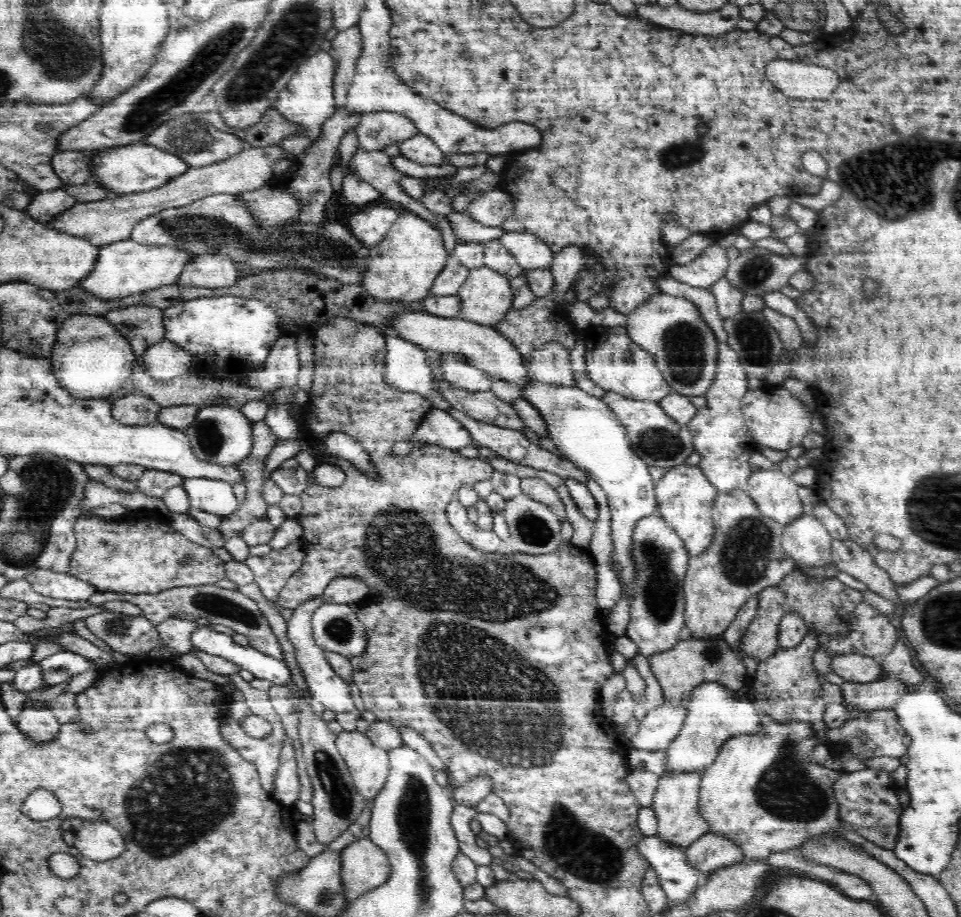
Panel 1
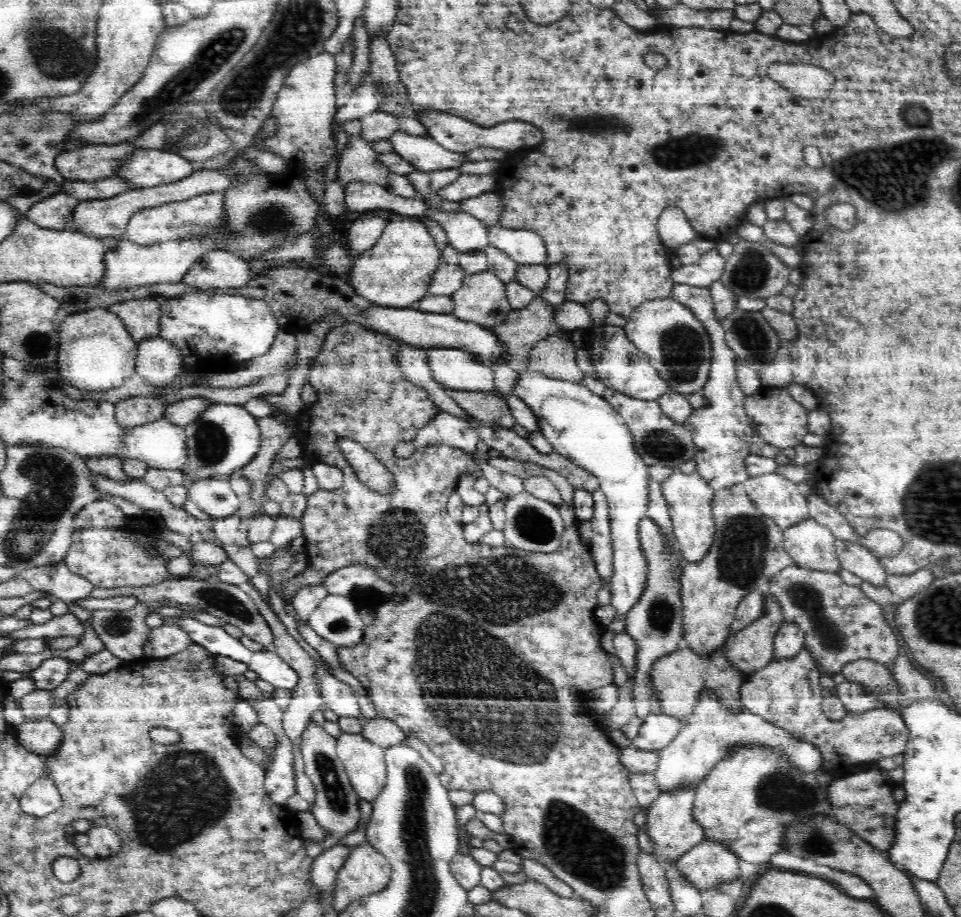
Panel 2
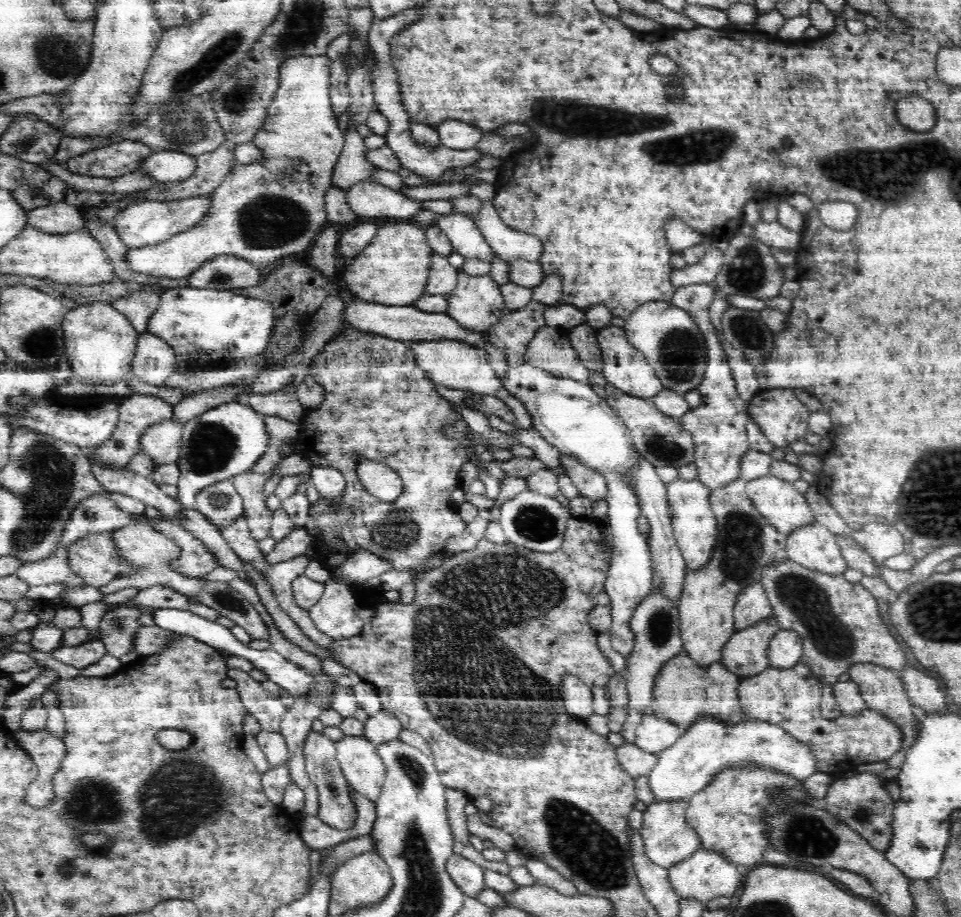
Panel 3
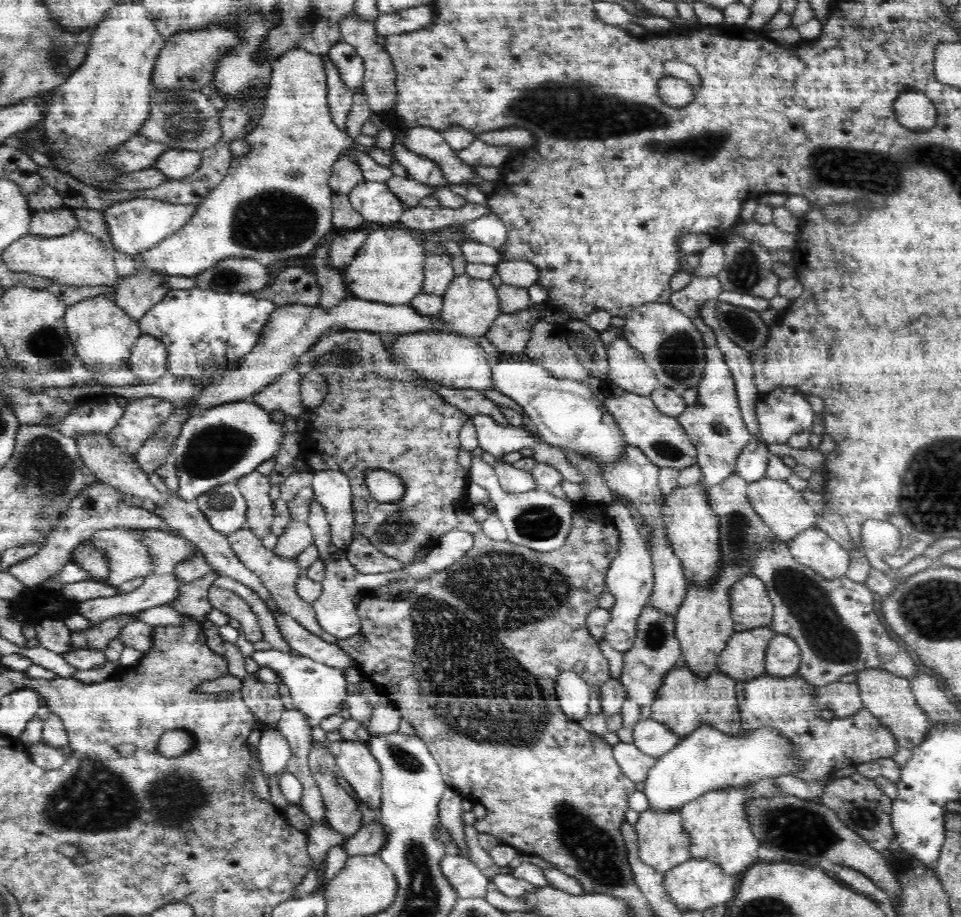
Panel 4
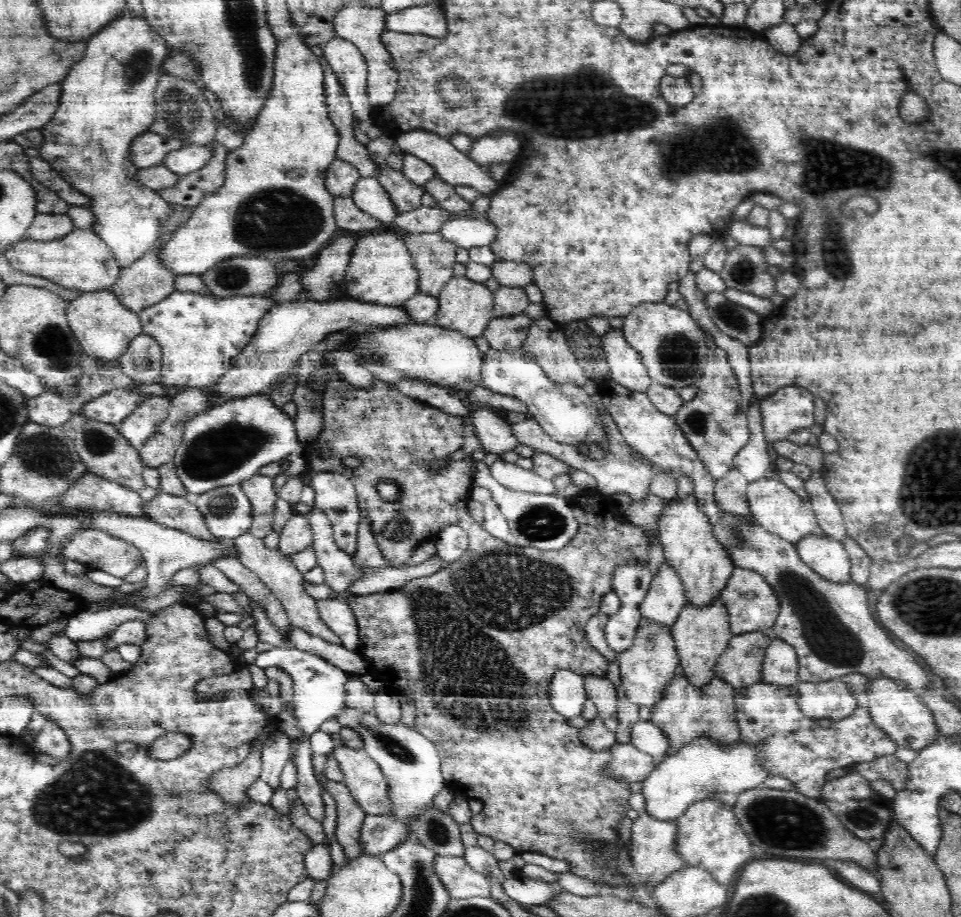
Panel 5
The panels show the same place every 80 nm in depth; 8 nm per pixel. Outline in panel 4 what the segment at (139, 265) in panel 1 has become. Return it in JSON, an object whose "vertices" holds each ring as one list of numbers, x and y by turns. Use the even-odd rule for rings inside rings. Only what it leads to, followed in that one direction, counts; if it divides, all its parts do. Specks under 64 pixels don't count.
{"vertices":[[292,47,274,61,262,118,245,139,252,144,250,154,234,158,227,176,206,196,190,222,152,249,136,256,138,264,164,275,195,277,228,256,253,258,270,266,278,260,308,254,322,242,322,238,332,230,333,197,329,179,333,174,333,165,353,142,346,131,339,130,333,123,328,106,324,62,320,55,310,54,301,47]]}

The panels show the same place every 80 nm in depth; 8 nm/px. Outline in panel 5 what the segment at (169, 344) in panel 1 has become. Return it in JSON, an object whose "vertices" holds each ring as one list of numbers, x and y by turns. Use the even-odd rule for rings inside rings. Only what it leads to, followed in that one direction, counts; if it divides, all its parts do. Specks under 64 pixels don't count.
{"vertices":[[142,333,130,342,117,363,136,383,156,383,162,374,162,349,154,337]]}

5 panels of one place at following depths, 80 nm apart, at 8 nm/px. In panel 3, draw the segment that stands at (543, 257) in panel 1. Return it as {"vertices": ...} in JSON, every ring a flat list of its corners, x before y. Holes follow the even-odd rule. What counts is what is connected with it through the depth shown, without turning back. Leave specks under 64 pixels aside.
{"vertices":[[484,201,482,205,482,210,475,216,476,225,495,254,506,262,539,261,543,246,537,238,526,233,514,232,507,224,504,224,492,201]]}

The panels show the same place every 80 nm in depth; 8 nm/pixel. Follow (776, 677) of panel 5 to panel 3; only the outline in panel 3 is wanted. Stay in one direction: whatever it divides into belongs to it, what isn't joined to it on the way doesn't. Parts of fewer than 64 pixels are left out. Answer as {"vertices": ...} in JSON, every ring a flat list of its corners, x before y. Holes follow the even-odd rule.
{"vertices":[[779,629,769,645,768,664,779,670,790,670,801,660,803,643,791,630]]}

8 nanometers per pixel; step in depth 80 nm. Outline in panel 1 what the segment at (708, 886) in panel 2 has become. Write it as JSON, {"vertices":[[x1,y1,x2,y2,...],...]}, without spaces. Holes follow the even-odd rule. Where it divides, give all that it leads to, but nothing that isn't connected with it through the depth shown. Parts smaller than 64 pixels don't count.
{"vertices":[[708,831,686,848,685,860,701,876,712,876,720,870,741,863,744,857,734,841]]}

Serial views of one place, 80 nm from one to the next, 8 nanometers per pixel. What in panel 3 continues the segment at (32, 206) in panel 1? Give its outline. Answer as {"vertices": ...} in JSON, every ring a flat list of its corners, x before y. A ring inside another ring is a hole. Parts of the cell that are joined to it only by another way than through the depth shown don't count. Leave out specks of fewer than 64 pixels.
{"vertices":[[64,201,28,212,27,223,38,230,52,234,62,234,84,228,82,210]]}

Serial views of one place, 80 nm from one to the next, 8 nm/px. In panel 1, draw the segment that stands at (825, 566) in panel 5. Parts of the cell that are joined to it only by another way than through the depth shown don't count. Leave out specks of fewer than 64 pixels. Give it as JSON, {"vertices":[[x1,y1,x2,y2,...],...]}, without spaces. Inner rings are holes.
{"vertices":[[804,512,798,518,782,527,784,529,782,533,783,550,798,567,802,565,808,565,813,568,832,566,833,550,831,546,834,540,833,535,814,515]]}

